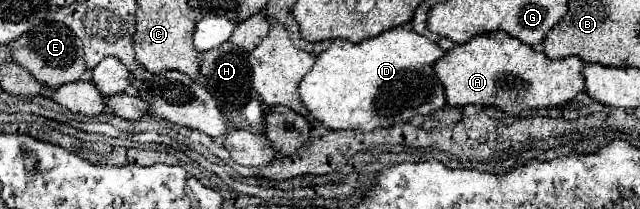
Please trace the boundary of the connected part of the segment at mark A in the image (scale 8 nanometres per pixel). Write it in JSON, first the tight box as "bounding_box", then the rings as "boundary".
{"bounding_box":[436,32,584,116],"boundary":[[[506,32],[478,34],[466,44],[454,46],[436,62],[436,76],[446,88],[450,106],[494,106],[504,114],[518,116],[524,110],[558,108],[584,92],[584,62],[578,56],[550,60],[544,52],[522,44]]]}

